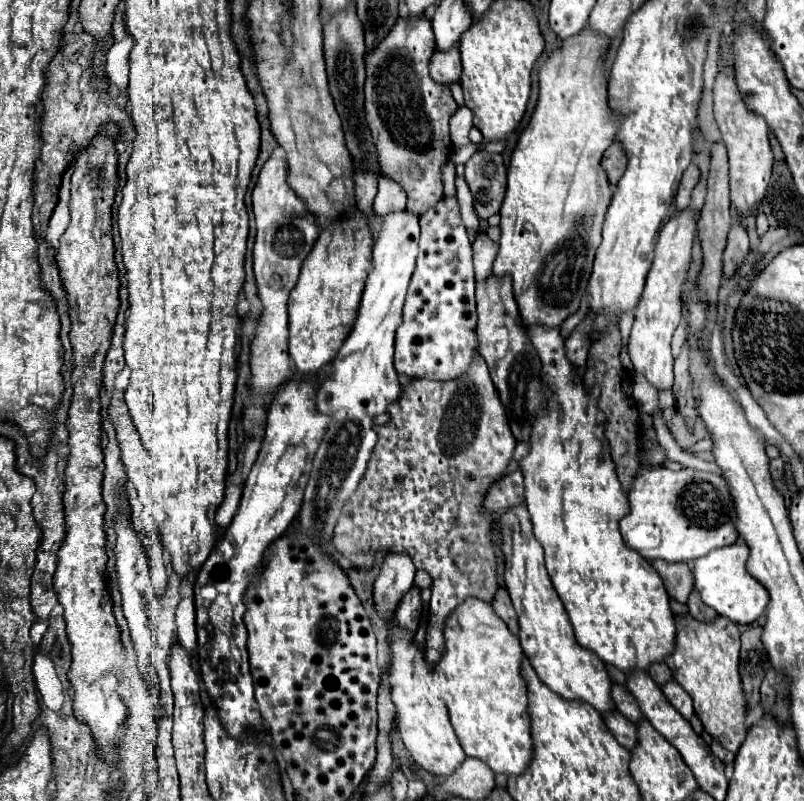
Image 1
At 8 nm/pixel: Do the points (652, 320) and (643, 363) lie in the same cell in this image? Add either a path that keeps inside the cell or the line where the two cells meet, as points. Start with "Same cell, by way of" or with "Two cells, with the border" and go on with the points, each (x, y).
Same cell, by way of (648, 342)

